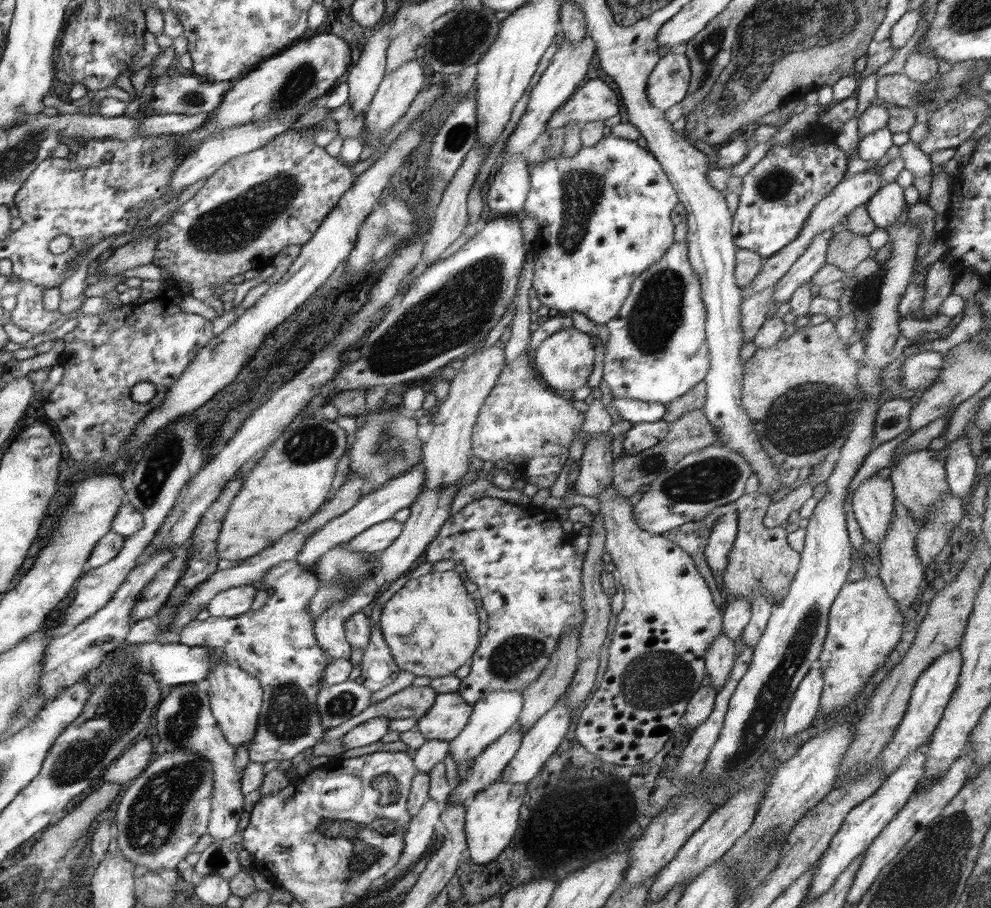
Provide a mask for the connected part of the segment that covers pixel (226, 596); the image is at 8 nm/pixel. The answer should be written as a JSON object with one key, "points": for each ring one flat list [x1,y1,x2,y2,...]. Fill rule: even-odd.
{"points":[[242,585,223,590,210,599,206,606,211,616,220,618,236,618,252,610,257,588,253,585]]}

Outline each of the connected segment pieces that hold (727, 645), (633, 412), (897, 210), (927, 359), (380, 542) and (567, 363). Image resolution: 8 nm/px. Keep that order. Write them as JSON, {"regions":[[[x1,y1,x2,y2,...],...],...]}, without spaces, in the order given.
{"regions":[[[719,634,708,650,706,659,706,670,709,671,710,685,720,692,726,685,736,657,736,648,732,638,725,634]],[[613,398,612,406,618,411,624,421,634,425,646,422,664,421,666,406,662,404,652,405,630,398]],[[891,182,880,187,880,190,865,204,870,218,880,228,889,228,897,222,906,205,905,189,897,182]],[[932,350,916,352,908,357,901,366,901,382,908,390,924,390,937,376,943,366,943,354]],[[388,519,371,526,366,532,358,534,348,542,348,547,354,553,367,552,379,554,389,548,402,534,403,524]],[[573,326,563,329,547,337,533,352,532,365,545,385,555,392,570,396,576,388,582,388,588,382,594,366,594,344,588,333,582,333]]]}

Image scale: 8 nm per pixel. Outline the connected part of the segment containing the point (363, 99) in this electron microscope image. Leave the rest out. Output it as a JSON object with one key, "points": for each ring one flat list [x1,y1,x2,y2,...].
{"points":[[395,15,388,22,382,24,382,27,377,32,374,32,374,35,368,39,368,43,364,43,363,52,357,64,354,64,353,69,348,74,346,83,349,86,349,104,354,112,367,110,376,91,379,89,379,84,382,82,384,74,386,74,386,50,388,50,387,46,390,44,389,30,393,25,394,19]]}

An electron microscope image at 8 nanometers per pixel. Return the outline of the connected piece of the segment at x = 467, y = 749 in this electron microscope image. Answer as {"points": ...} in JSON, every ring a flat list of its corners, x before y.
{"points":[[522,689,514,692,504,692,498,690,482,697,480,701,475,702,473,711,470,715,468,724,463,731,449,742,449,751,452,754,452,760,459,764,463,760,473,760,496,739,500,738,508,730,512,730,517,725,523,698]]}

